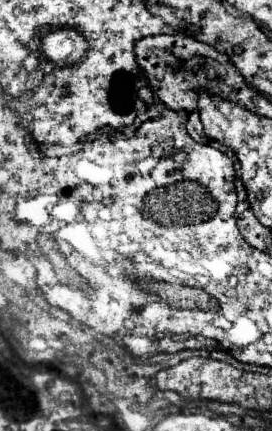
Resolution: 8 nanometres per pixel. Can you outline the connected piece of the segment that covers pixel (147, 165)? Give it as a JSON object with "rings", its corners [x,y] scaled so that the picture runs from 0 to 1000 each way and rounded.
{"rings":[[[574,336],[574,353],[559,355],[559,362],[504,378],[504,392],[529,411],[540,411],[563,390],[581,381],[599,362],[599,348],[588,336]]]}

